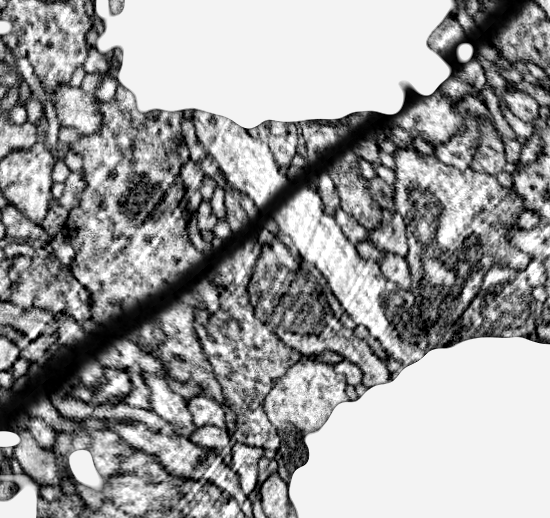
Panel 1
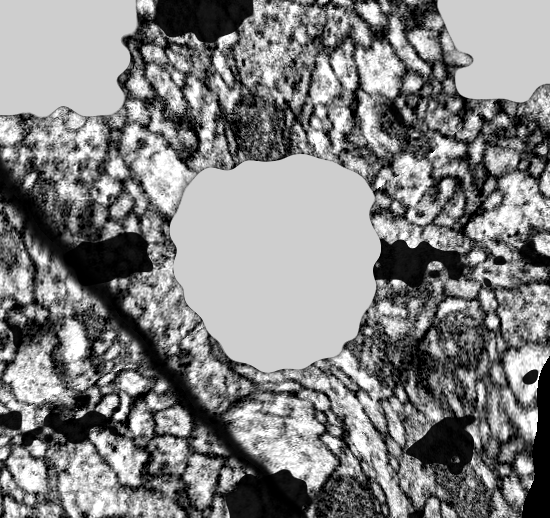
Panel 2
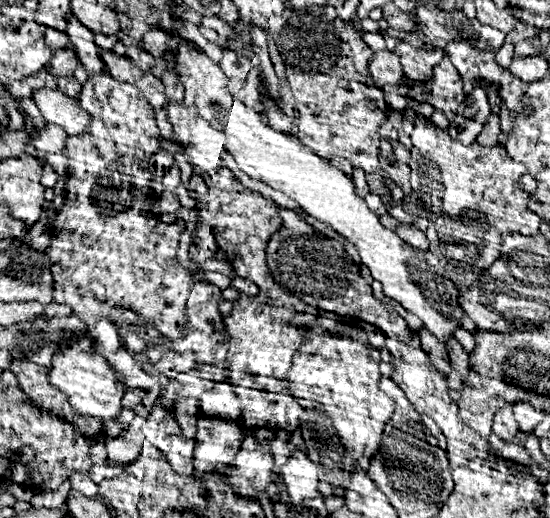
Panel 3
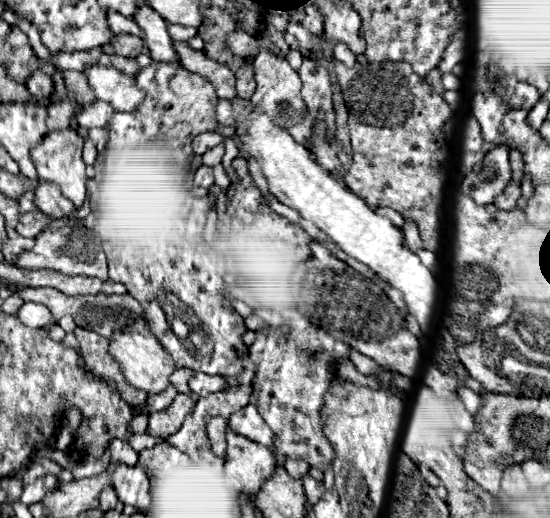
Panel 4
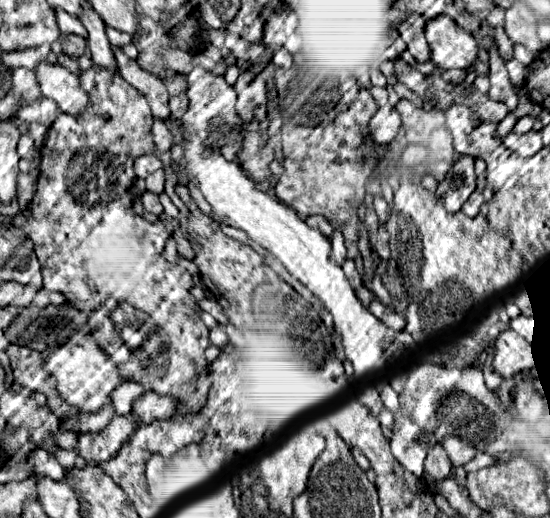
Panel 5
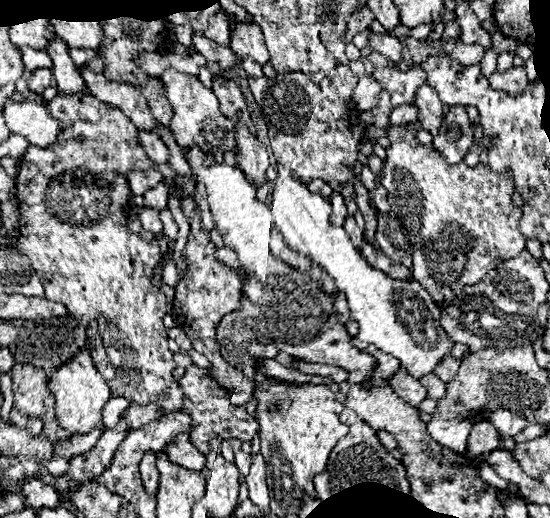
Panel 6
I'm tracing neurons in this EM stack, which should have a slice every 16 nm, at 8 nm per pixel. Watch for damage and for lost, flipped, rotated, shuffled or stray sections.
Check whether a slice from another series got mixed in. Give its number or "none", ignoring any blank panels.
none

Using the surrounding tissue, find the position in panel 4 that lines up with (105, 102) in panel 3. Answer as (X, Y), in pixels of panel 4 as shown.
(164, 85)

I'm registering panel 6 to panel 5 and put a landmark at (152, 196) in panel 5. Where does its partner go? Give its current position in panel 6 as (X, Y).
(151, 213)

